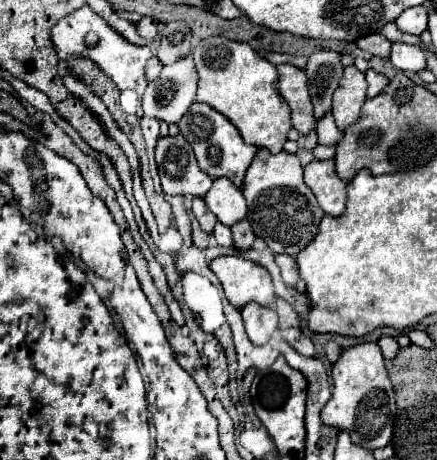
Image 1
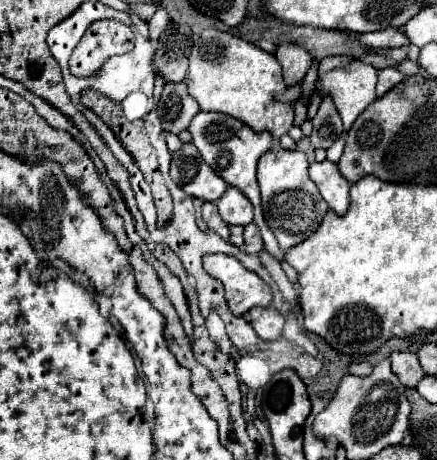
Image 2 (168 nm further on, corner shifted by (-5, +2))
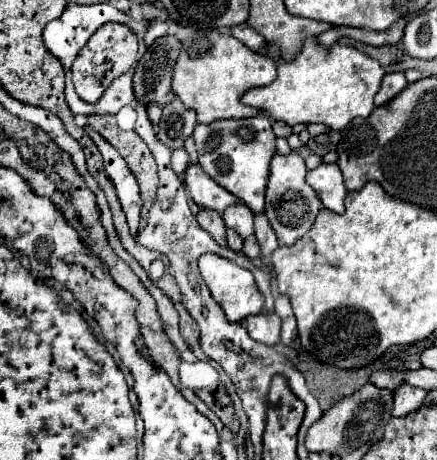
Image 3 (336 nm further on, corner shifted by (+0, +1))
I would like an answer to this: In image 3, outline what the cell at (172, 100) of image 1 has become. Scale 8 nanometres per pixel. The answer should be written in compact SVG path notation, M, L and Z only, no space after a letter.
M177 99L163 107L163 117L157 125L157 139L167 145L169 149L181 149L185 139L191 137L193 129L197 125L197 119L193 111L185 111Z

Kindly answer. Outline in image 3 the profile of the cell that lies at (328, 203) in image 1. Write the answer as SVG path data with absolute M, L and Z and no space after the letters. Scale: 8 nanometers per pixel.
M319 165L317 169L307 173L307 183L317 191L321 203L325 209L333 213L343 213L343 199L347 195L347 189L343 185L343 177L339 167L333 165Z

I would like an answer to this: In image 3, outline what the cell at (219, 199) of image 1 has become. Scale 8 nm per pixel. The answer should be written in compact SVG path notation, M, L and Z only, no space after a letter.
M237 203L227 213L223 213L223 221L225 221L227 227L235 229L243 239L247 239L249 235L255 233L253 213L251 213L249 207L245 207L245 203Z

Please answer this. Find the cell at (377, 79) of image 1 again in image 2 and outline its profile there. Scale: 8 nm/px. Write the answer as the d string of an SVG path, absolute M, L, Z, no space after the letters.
M382 68L378 70L378 86L376 86L376 94L384 96L390 88L394 88L398 82L404 80L404 74L398 72L396 68Z

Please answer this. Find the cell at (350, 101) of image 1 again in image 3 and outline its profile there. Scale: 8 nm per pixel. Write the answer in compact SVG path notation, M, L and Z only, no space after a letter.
M307 37L303 49L291 61L281 57L281 49L275 43L265 45L265 55L277 61L277 79L265 87L245 91L241 103L261 109L269 113L271 119L283 121L291 127L299 123L325 123L335 131L345 129L351 119L367 117L373 111L373 97L387 75L377 59L359 49L341 43L323 47L317 43L317 37Z

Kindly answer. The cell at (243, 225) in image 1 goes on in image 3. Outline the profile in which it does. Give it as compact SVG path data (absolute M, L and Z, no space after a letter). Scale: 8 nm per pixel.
M251 235L249 239L245 239L245 243L243 243L243 253L245 253L249 259L261 257L261 249L259 249L259 245L257 245L255 235Z

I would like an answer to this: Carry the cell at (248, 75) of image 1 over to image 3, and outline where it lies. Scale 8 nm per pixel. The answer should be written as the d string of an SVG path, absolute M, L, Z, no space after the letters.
M217 29L205 31L181 41L181 53L173 67L173 93L183 101L187 109L197 113L199 123L213 123L219 119L253 117L261 111L243 105L239 99L253 87L265 87L277 77L277 65L273 59L251 51L239 39Z

